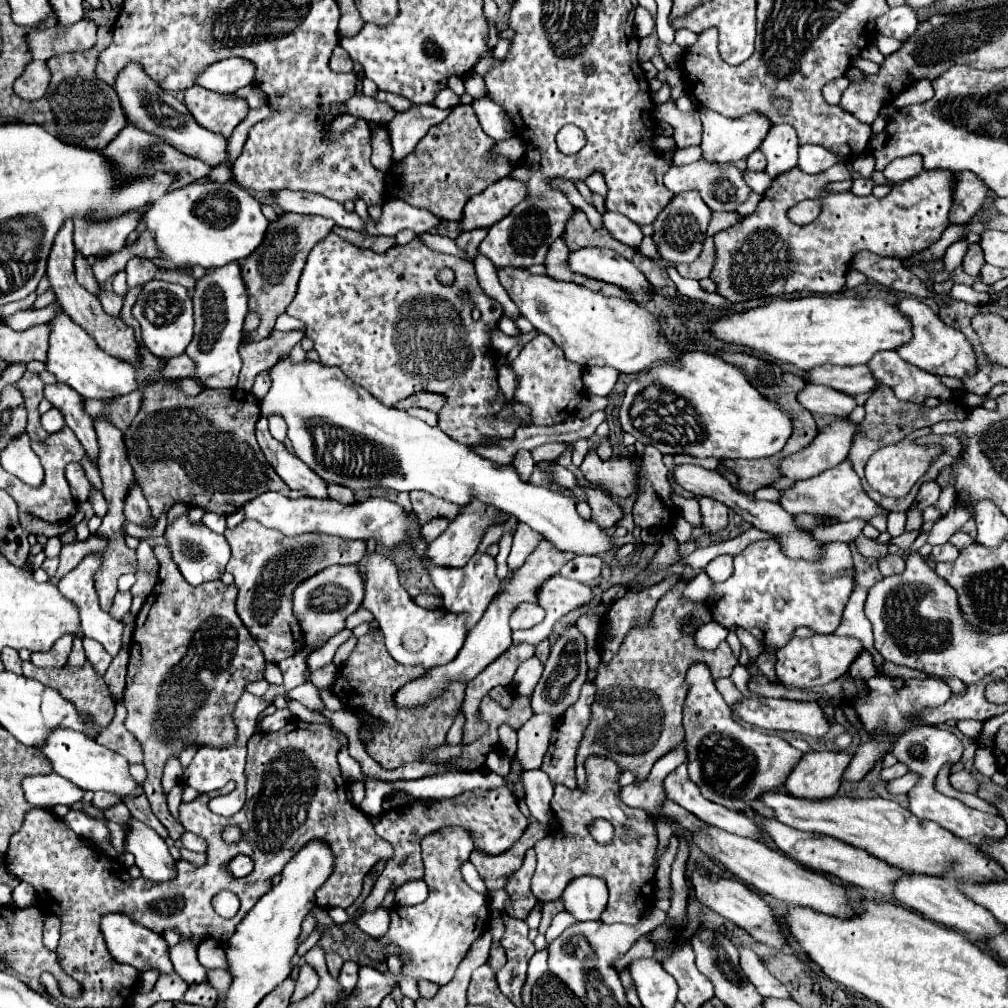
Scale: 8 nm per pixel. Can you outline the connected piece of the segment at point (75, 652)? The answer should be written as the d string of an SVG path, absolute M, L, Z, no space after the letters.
M74 639L74 647L68 657L66 667L82 667L84 663L86 663L86 655L84 655L84 647L82 647L82 639Z

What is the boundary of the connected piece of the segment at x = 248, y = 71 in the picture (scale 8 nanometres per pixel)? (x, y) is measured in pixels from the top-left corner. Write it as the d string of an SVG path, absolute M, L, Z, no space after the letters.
M230 57L230 59L218 61L212 67L208 67L196 83L210 91L226 95L246 85L252 85L254 81L256 81L256 65L248 59Z

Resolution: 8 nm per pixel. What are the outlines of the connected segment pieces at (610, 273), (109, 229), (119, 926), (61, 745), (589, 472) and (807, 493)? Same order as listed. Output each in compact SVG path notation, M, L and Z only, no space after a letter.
M582 247L568 253L568 269L578 275L608 281L624 287L634 301L646 301L650 297L646 277L622 255L602 247Z
M122 215L120 219L110 219L108 223L84 223L82 219L76 219L74 247L84 257L120 251L136 225L136 215Z
M112 913L112 915L106 915L102 919L102 933L104 933L104 939L106 939L106 945L108 945L108 951L110 955L118 961L118 963L126 963L126 965L132 965L136 967L138 971L158 971L158 973L172 973L174 967L172 967L172 961L170 961L170 955L168 955L168 943L164 941L162 935L146 929L146 927L140 927L136 923L132 923L132 919L120 915L120 913Z
M56 727L56 729L48 731L44 745L40 745L36 749L48 759L54 773L70 779L74 785L78 785L86 791L112 791L122 797L142 793L140 783L134 781L128 773L128 761L122 755L98 745L94 739L86 737L80 731Z
M590 451L582 465L580 465L584 477L592 483L602 485L602 489L618 495L618 497L626 497L634 491L634 487L638 485L638 471L640 465L636 461L630 463L604 463L596 451Z
M842 461L840 465L808 479L808 481L798 481L798 485L794 485L792 489L784 491L782 497L782 507L790 513L812 513L812 515L824 515L836 521L852 521L852 519L862 519L862 521L870 521L876 515L888 515L886 509L882 509L880 505L876 505L862 489L858 475L852 471L852 465L846 461Z

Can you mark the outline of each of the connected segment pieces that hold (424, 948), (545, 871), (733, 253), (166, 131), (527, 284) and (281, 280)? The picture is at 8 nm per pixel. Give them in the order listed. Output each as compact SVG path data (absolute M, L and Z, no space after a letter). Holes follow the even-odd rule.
M446 827L428 835L422 841L423 880L429 888L428 899L412 907L394 905L390 911L392 921L388 933L378 941L366 943L364 953L374 961L382 961L382 957L386 957L382 949L384 943L394 941L404 949L400 957L404 961L406 975L446 985L454 977L454 971L468 953L470 945L490 925L488 895L468 887L460 875L460 866L469 859L473 850L473 841L466 831L462 831L462 827Z
M600 757L586 761L588 791L572 791L568 787L554 787L554 817L560 829L534 843L538 865L532 877L532 893L538 901L552 901L561 897L568 881L580 875L602 877L610 891L610 901L602 913L604 923L638 923L644 909L652 903L652 881L654 881L654 853L656 853L656 831L648 815L642 809L632 809L618 799L618 777L620 769ZM594 819L608 819L614 823L614 841L606 847L598 845L586 831L586 823Z
M836 163L818 175L806 175L796 167L778 175L750 217L744 217L736 227L728 227L714 235L718 257L710 277L716 281L718 293L728 301L788 295L794 291L840 293L844 287L844 273L854 253L866 249L880 257L908 259L936 243L950 225L948 215L954 203L952 195L956 185L954 171L922 171L892 187L882 199L874 195L856 197L850 191L824 193L828 183L850 178L844 163ZM814 197L824 199L822 213L808 225L792 223L788 219L788 209Z
M128 63L114 81L114 91L122 103L122 111L126 115L126 121L140 127L142 131L148 131L152 135L158 135L166 143L170 143L174 149L204 159L208 163L218 165L226 159L226 139L220 139L220 135L212 135L212 131L204 131L198 123L194 123L192 115L188 115L188 109L184 103L180 103L172 93L164 91L152 77L144 73L140 63Z
M496 267L500 285L508 291L510 299L518 305L520 313L544 335L548 335L558 347L564 349L566 357L582 367L594 367L594 365L608 365L622 373L638 373L650 369L656 361L674 361L678 359L676 349L670 341L666 341L660 335L660 325L656 323L654 315L642 309L634 301L624 301L616 297L604 297L600 293L594 293L582 285L556 281L548 275L532 275L528 269L522 267Z
M282 213L278 215L278 219L268 223L268 229L260 247L256 247L256 251L250 257L240 261L244 283L250 295L248 307L250 311L260 313L260 319L262 319L260 327L252 335L246 335L246 337L254 341L264 339L274 329L276 317L286 311L286 307L296 295L298 279L306 265L308 253L312 251L316 243L320 243L332 233L334 225L336 223L332 223L332 219L322 215L296 215L296 213Z

